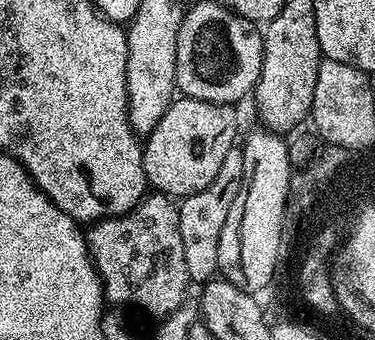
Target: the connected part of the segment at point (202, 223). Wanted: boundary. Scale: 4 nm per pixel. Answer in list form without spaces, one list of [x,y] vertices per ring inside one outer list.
[[[234,145],[222,159],[222,168],[218,168],[218,176],[214,176],[214,180],[210,180],[210,184],[206,184],[202,192],[194,192],[189,198],[179,203],[178,232],[182,232],[182,249],[186,252],[186,268],[189,279],[193,283],[205,284],[217,277],[218,239],[222,236],[222,224],[226,224],[230,204],[234,204],[234,200],[244,189],[245,181],[244,151],[239,145]]]

